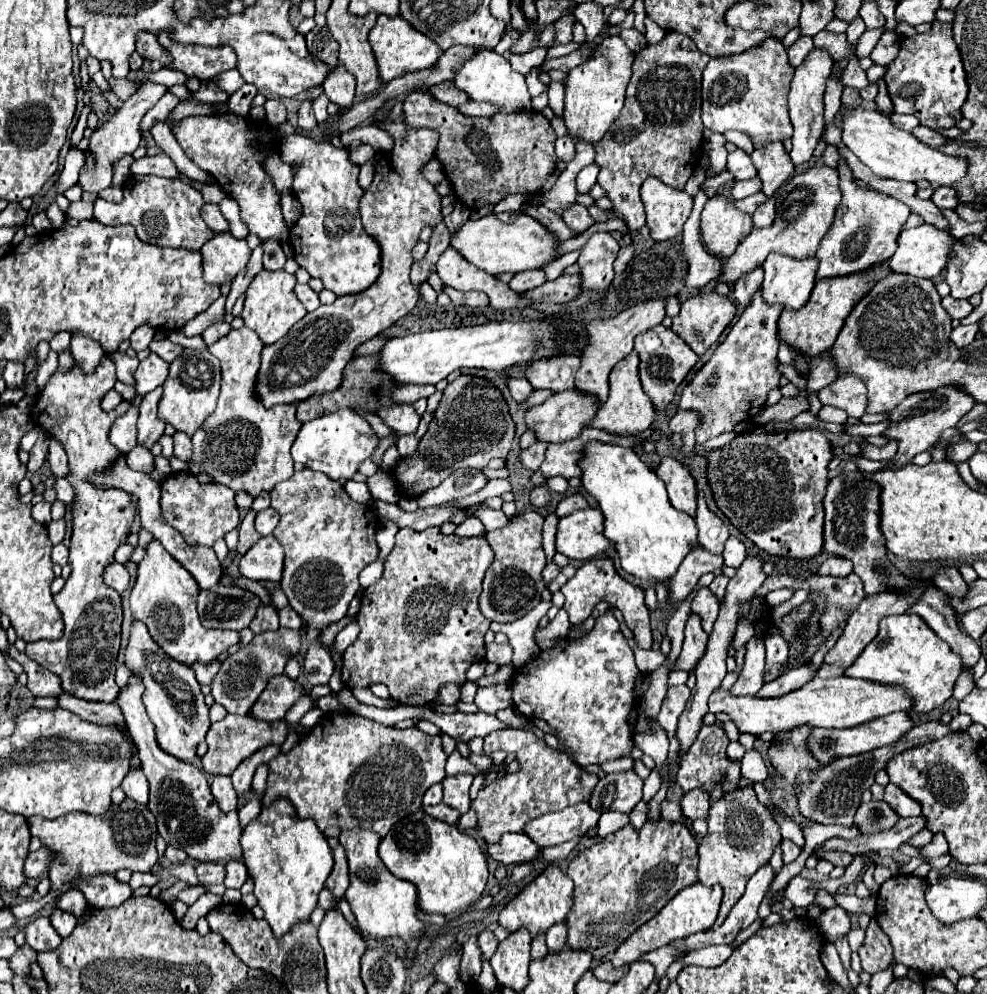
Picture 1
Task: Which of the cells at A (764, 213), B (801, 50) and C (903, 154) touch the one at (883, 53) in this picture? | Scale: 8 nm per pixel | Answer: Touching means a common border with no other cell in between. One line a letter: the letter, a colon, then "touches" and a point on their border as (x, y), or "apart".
A: apart
B: apart
C: apart

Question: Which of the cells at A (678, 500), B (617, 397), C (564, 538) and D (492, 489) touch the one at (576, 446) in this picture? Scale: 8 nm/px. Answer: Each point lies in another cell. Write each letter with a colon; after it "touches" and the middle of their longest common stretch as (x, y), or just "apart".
A: apart
B: touches (613, 433)
C: apart
D: apart

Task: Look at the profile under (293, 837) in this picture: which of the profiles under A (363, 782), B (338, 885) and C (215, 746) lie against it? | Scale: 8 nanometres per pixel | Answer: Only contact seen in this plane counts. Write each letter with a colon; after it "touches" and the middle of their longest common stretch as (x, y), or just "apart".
A: touches (296, 811)
B: touches (331, 869)
C: apart

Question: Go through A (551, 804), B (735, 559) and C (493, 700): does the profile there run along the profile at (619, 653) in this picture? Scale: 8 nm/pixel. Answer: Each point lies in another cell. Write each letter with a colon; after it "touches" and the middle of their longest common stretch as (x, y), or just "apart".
A: touches (571, 758)
B: apart
C: touches (511, 694)

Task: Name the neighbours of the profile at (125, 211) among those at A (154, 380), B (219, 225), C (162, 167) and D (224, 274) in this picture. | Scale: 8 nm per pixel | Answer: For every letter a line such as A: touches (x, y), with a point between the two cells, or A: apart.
A: apart
B: touches (204, 220)
C: touches (154, 175)
D: touches (206, 242)

